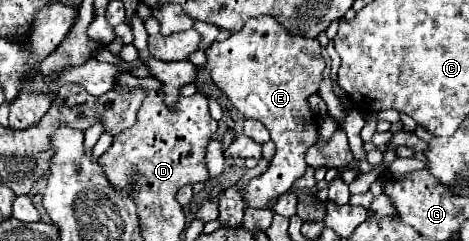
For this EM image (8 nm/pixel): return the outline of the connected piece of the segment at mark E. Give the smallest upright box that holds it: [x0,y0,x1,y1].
[205,17,325,209]

